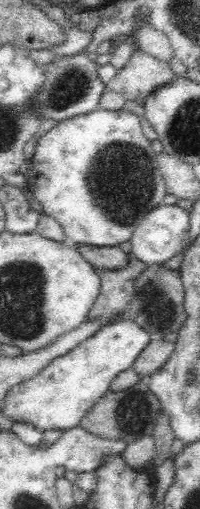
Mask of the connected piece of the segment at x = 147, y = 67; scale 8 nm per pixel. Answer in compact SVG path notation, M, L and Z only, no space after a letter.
M136 49L125 66L117 70L106 88L121 94L126 100L135 101L137 98L146 98L174 76L170 63L160 62Z

